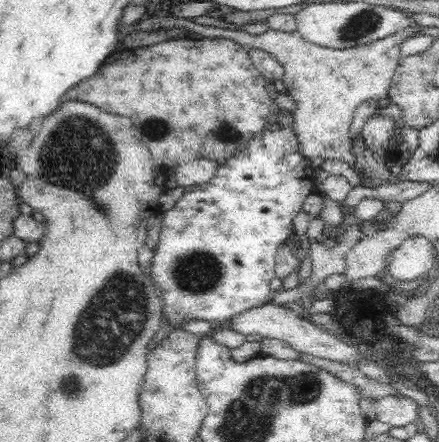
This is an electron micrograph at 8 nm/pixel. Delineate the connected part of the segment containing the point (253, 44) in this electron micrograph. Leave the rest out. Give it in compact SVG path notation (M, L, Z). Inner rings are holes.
M174 16L147 17L138 24L136 30L150 32L172 26L182 26L190 32L202 35L203 38L231 38L245 47L258 48L274 56L284 67L282 80L286 89L285 94L296 103L291 128L297 138L300 154L308 159L312 156L321 156L324 159L345 162L350 167L353 166L358 174L360 167L354 165L353 154L349 151L351 139L348 132L353 113L364 101L389 98L389 86L401 54L398 47L408 38L420 34L420 26L410 24L408 28L402 28L387 38L362 46L333 49L303 40L297 31L283 32L268 28L264 34L250 35L240 29L203 26L192 22L191 19Z

